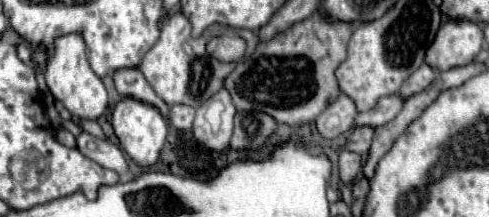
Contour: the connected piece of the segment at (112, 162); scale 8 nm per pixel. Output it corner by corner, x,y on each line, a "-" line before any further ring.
83,131
77,137
77,147
81,149
81,153
85,157
91,157
93,161
103,165
105,169
111,169
121,177
127,175
127,171
129,171
127,157
125,157
123,149
119,145
111,143
109,139
99,139
99,137
93,137
93,135

